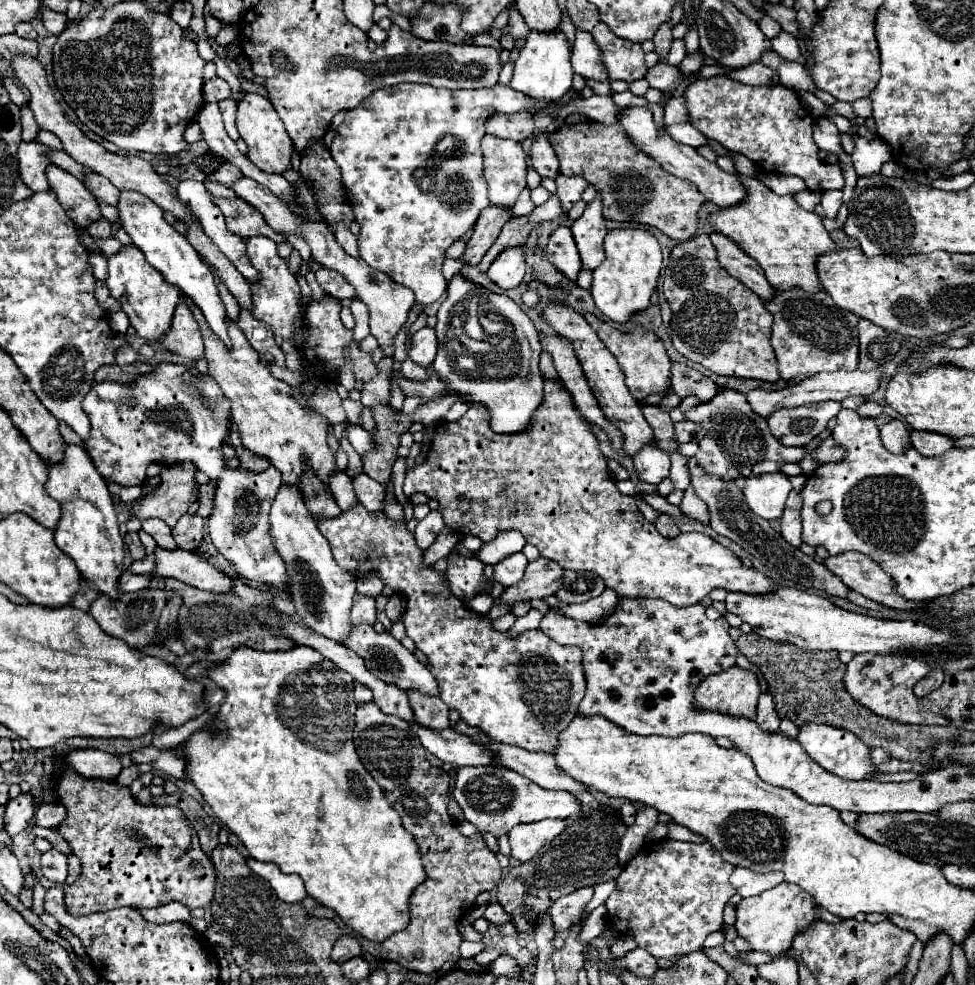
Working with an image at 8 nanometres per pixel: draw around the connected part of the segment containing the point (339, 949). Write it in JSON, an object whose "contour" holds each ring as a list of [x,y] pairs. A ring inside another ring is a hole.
{"contour":[[[341,936],[335,944],[333,944],[333,952],[331,952],[331,960],[343,964],[353,956],[361,954],[361,946],[357,942],[357,938],[353,936]]]}

